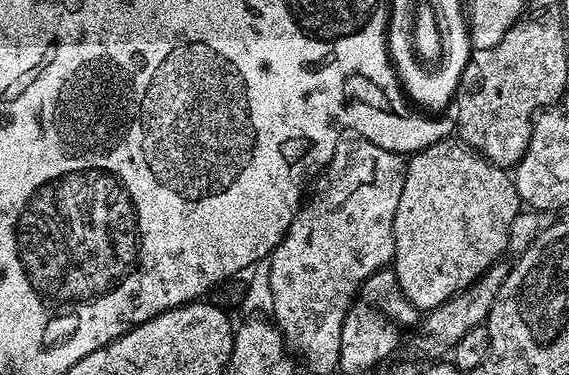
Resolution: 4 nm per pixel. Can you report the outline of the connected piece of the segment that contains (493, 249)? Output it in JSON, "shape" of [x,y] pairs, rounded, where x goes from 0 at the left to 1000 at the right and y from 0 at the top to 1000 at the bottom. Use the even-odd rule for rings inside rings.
{"shape":[[[801,368],[780,371],[731,405],[712,448],[708,515],[701,525],[701,557],[694,557],[691,613],[694,675],[687,720],[698,733],[698,776],[710,787],[714,811],[752,835],[805,776],[831,763],[858,712],[886,683],[880,677],[895,648],[895,613],[909,584],[909,560],[917,552],[896,459],[866,443],[851,413],[840,413]]]}

